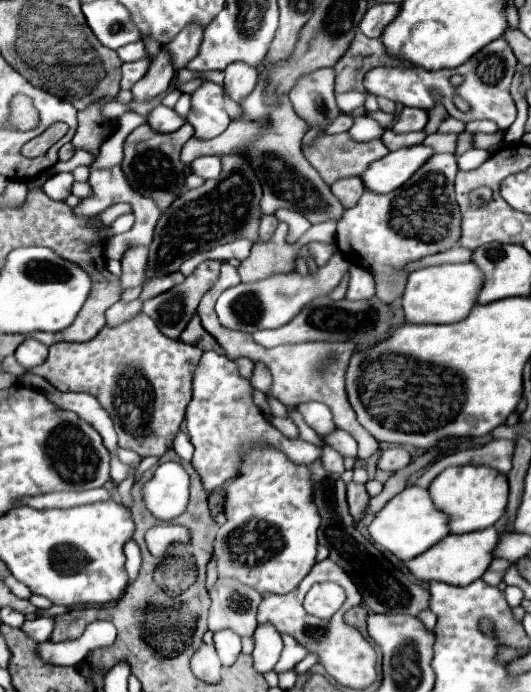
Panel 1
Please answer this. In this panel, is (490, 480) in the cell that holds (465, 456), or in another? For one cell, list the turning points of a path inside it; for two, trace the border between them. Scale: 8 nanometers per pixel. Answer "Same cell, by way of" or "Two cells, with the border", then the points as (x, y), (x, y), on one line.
Two cells, with the border (428, 489), (431, 482), (441, 472), (453, 466), (464, 466), (467, 464), (483, 465), (496, 468), (496, 471), (508, 475)

